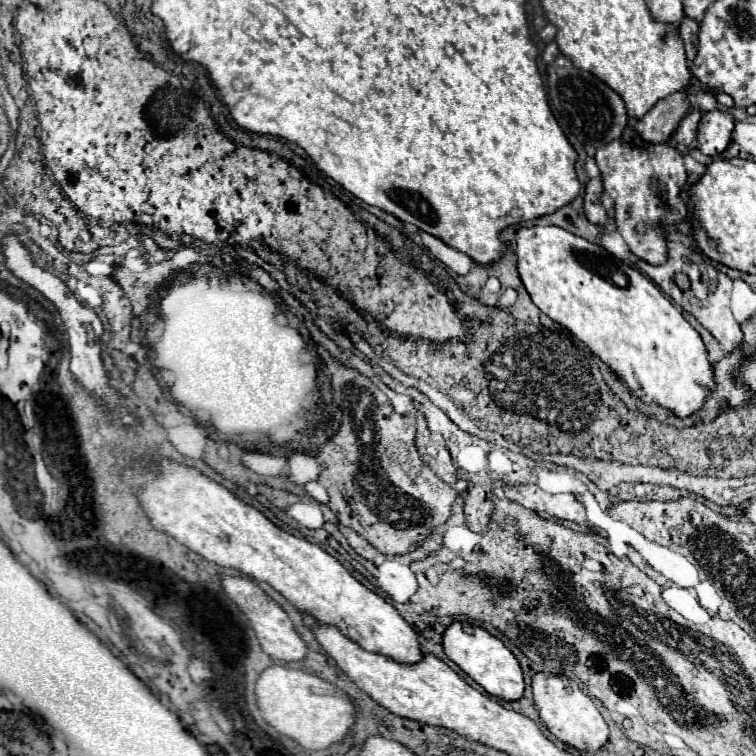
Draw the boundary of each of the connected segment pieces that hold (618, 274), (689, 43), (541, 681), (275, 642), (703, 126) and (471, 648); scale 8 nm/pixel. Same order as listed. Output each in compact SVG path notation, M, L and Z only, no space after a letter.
M523 227L517 231L515 241L517 269L533 303L583 341L637 399L643 403L657 403L679 419L703 409L715 387L713 365L709 363L703 339L647 277L635 267L621 263L603 247L561 227Z
M685 15L683 21L681 21L681 25L679 25L679 31L681 31L681 39L683 39L683 43L685 43L687 59L691 61L691 59L695 57L695 47L697 47L695 35L697 35L697 31L699 31L699 23L697 23L695 19L691 19L691 17Z
M537 673L531 681L533 701L539 709L543 725L563 743L575 747L577 751L597 751L607 743L609 727L603 721L595 703L579 689L579 685L569 677Z
M223 577L221 587L229 595L229 599L233 599L239 605L239 609L245 613L245 617L251 621L251 625L257 633L257 639L261 643L261 649L267 655L271 655L273 659L283 661L283 663L293 663L293 661L305 659L305 655L307 655L305 641L297 635L297 631L295 631L291 619L287 617L287 613L263 589L259 589L247 577Z
M725 111L705 113L697 127L699 151L709 157L721 155L733 141L733 129L735 129L735 119L731 113Z
M451 621L445 627L441 639L443 639L445 655L459 669L463 669L473 681L477 681L489 695L505 699L505 701L515 701L515 699L519 699L523 695L525 681L523 681L519 661L495 635L491 635L489 631L485 631L483 627L477 627L477 625Z

